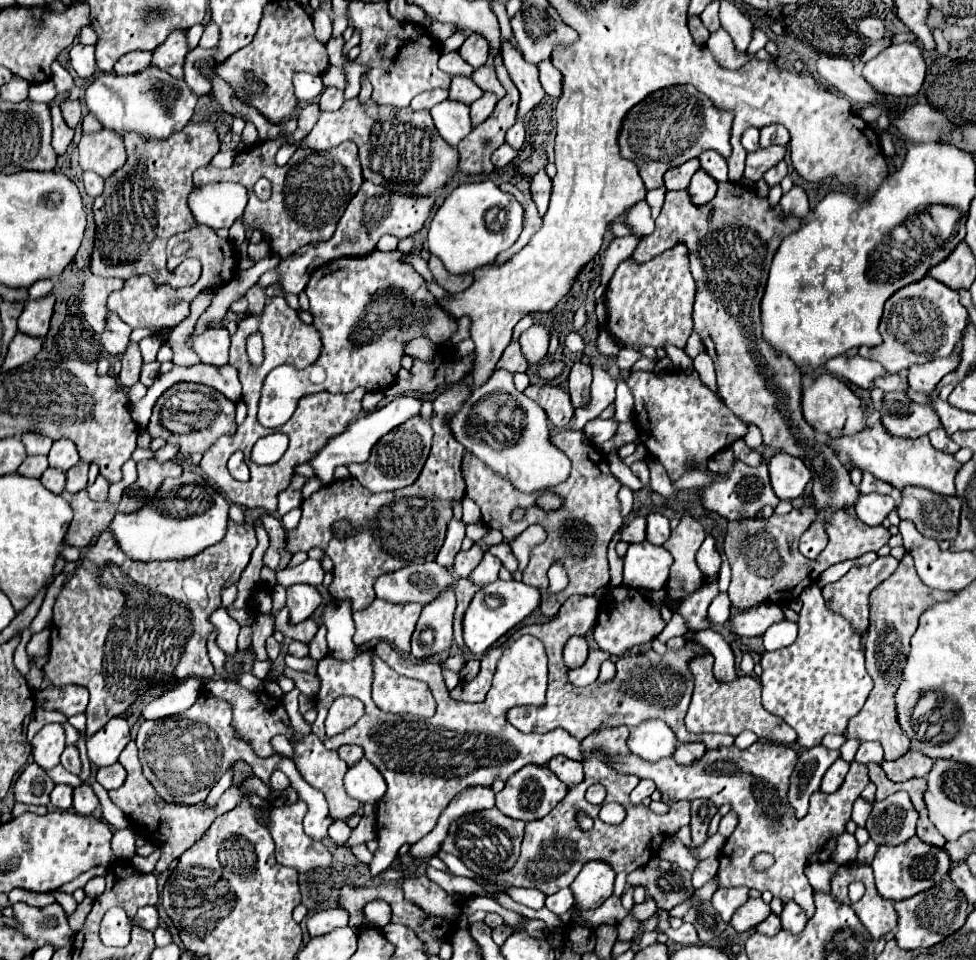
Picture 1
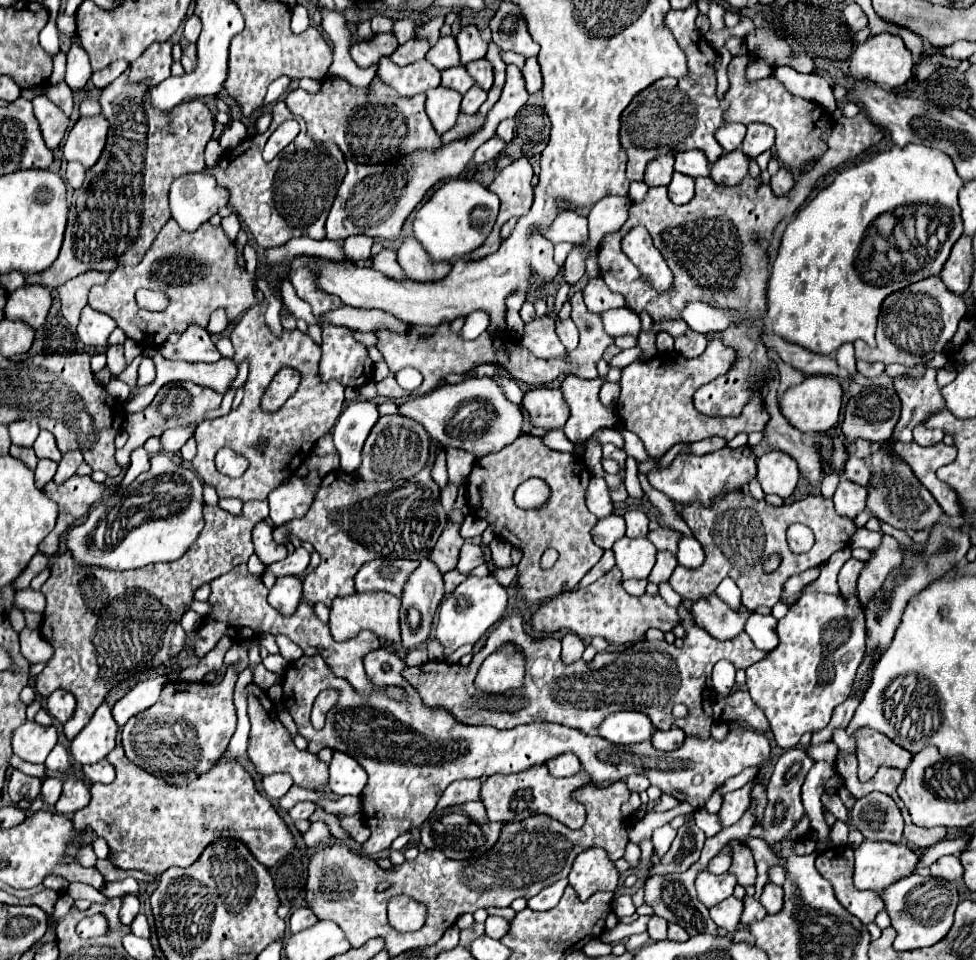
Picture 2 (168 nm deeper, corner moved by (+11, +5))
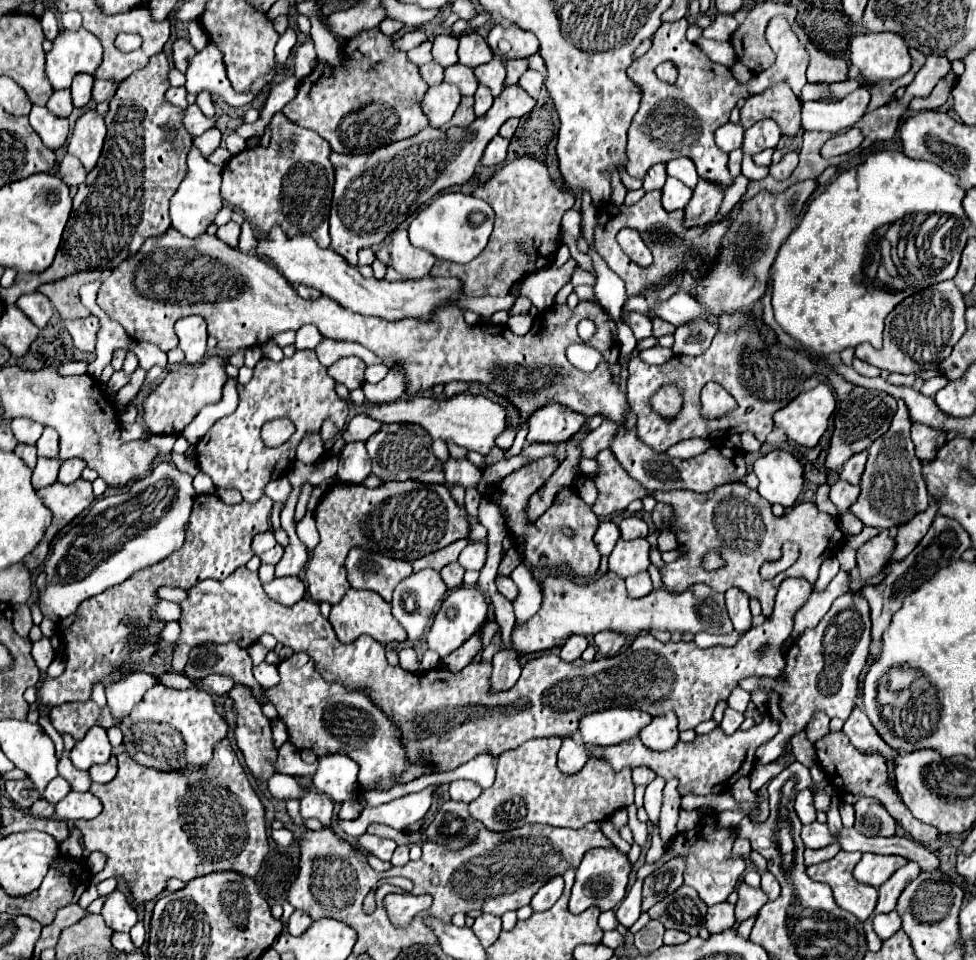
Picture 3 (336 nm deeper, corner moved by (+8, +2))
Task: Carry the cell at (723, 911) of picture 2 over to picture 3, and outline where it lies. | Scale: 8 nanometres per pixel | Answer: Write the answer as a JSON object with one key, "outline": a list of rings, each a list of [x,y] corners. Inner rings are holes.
{"outline":[[[722,902],[722,904],[716,904],[712,908],[708,908],[708,914],[706,914],[706,928],[714,934],[714,932],[724,932],[724,930],[730,930],[734,928],[736,924],[736,918],[734,918],[734,904],[730,902]]]}

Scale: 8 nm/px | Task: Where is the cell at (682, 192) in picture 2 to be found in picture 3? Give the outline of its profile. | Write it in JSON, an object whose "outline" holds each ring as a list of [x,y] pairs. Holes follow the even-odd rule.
{"outline":[[[668,178],[666,180],[666,186],[662,188],[662,204],[664,204],[664,210],[672,212],[672,210],[678,210],[678,208],[684,208],[688,204],[688,200],[692,198],[692,188],[684,186],[680,180],[676,178]]]}

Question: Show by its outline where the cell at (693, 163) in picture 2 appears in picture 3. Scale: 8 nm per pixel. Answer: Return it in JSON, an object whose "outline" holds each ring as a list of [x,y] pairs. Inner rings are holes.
{"outline":[[[676,158],[676,160],[668,162],[668,176],[678,178],[680,182],[684,182],[690,188],[694,188],[700,180],[700,176],[696,172],[696,166],[690,158]]]}

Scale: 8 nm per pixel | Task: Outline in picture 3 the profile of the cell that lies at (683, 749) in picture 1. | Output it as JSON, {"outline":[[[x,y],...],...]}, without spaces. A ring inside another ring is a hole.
{"outline":[[[674,714],[652,718],[652,722],[640,732],[640,740],[652,750],[672,750],[678,742],[678,718]]]}

